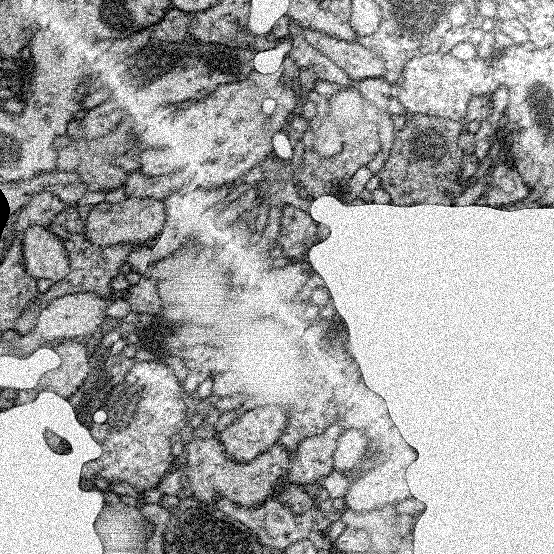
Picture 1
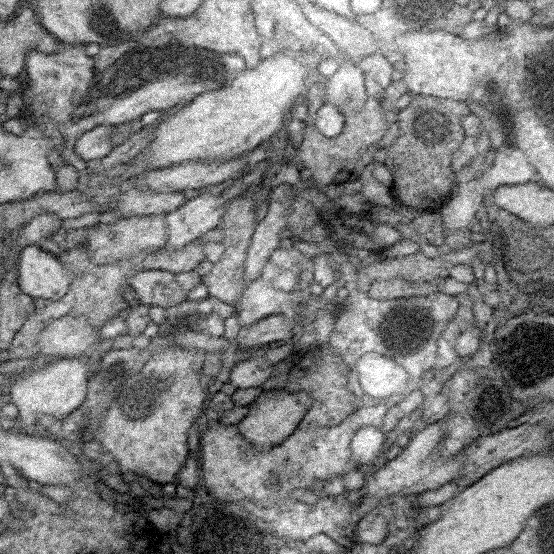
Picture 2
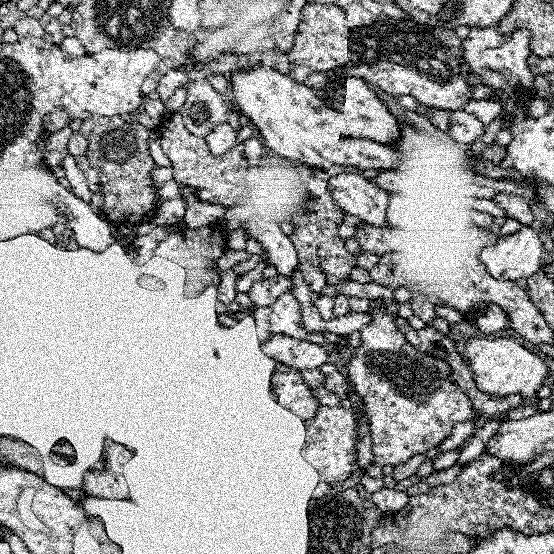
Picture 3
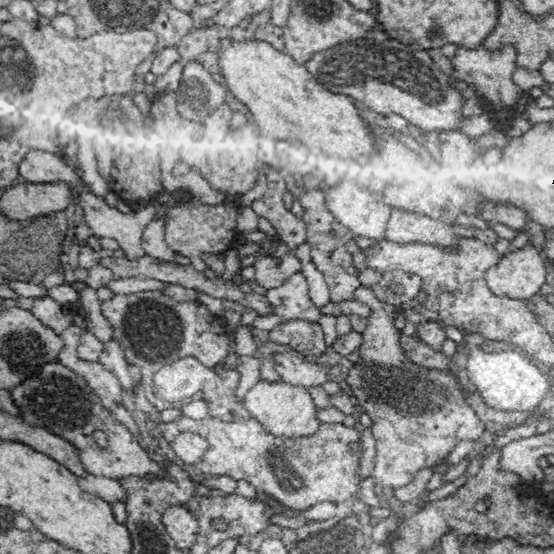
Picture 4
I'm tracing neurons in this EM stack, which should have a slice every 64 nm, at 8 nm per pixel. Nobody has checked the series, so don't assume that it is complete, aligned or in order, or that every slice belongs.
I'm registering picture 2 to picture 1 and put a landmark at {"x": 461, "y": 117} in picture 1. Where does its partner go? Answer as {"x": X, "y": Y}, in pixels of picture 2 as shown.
{"x": 463, "y": 97}

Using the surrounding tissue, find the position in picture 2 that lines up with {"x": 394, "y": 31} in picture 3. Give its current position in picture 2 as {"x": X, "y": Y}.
{"x": 163, "y": 49}

